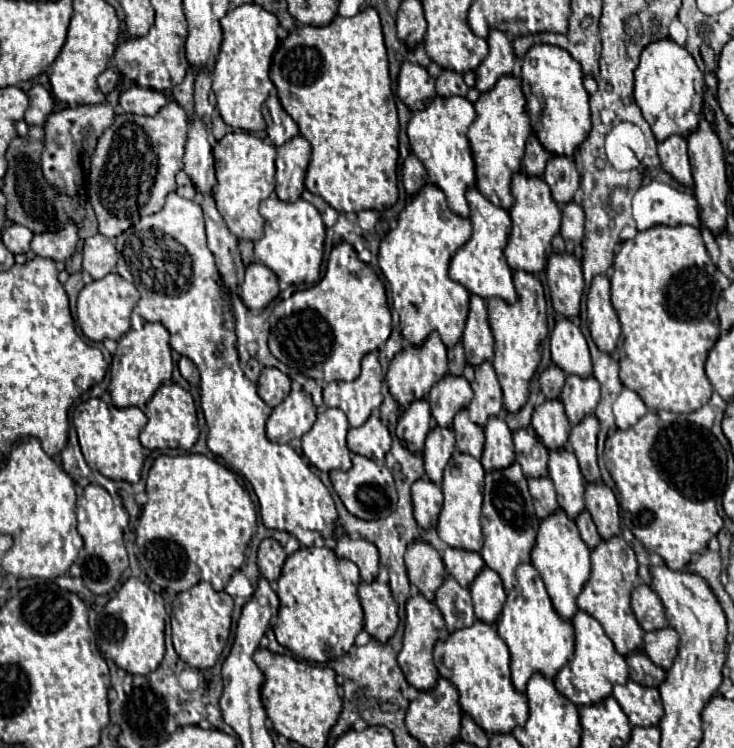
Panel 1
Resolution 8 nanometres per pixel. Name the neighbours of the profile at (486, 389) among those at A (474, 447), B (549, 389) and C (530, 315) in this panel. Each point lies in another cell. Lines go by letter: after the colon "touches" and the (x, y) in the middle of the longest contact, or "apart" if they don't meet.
A: touches (472, 420)
B: apart
C: touches (499, 384)

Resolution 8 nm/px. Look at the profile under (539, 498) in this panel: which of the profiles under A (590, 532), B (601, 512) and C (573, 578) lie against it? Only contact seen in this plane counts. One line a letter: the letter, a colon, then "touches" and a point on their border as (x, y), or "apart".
A: apart
B: apart
C: touches (550, 514)

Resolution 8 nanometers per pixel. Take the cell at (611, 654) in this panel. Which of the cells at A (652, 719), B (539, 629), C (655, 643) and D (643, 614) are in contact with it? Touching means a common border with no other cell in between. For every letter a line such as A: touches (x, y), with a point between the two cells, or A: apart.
A: touches (616, 684)
B: touches (573, 652)
C: apart
D: apart

